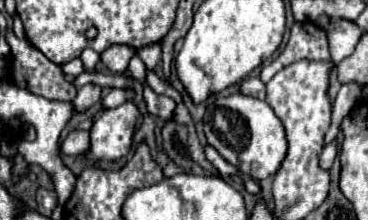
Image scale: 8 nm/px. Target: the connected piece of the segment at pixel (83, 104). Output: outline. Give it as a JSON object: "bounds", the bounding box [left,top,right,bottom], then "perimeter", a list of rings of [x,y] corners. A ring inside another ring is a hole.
{"bounds":[73,84,101,112],"perimeter":[[[85,84],[77,92],[77,96],[73,100],[73,108],[75,108],[75,112],[85,112],[93,104],[97,104],[99,98],[101,98],[101,88],[99,86],[93,86],[93,84]]]}

